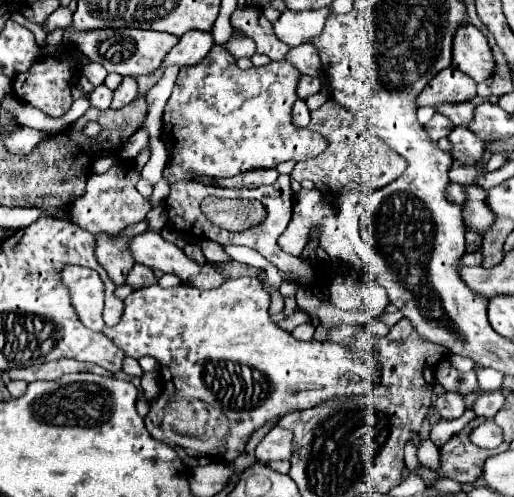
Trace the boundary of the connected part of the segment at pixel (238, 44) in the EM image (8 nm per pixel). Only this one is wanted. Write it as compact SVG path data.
M232 31L232 37L224 43L224 49L226 49L230 55L234 55L236 59L238 59L238 57L248 57L248 59L250 59L250 57L256 53L252 39L246 39L246 37L240 35L238 31Z

